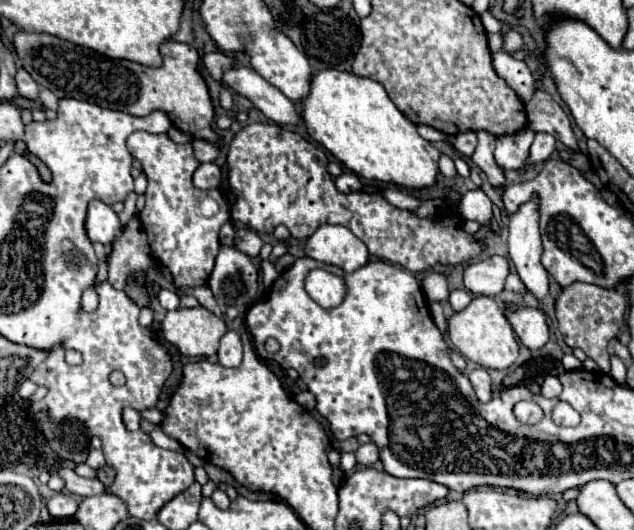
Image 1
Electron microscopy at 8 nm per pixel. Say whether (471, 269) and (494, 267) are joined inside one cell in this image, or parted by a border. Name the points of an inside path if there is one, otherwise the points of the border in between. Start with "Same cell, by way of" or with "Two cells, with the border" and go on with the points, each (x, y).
Same cell, by way of (482, 268)

